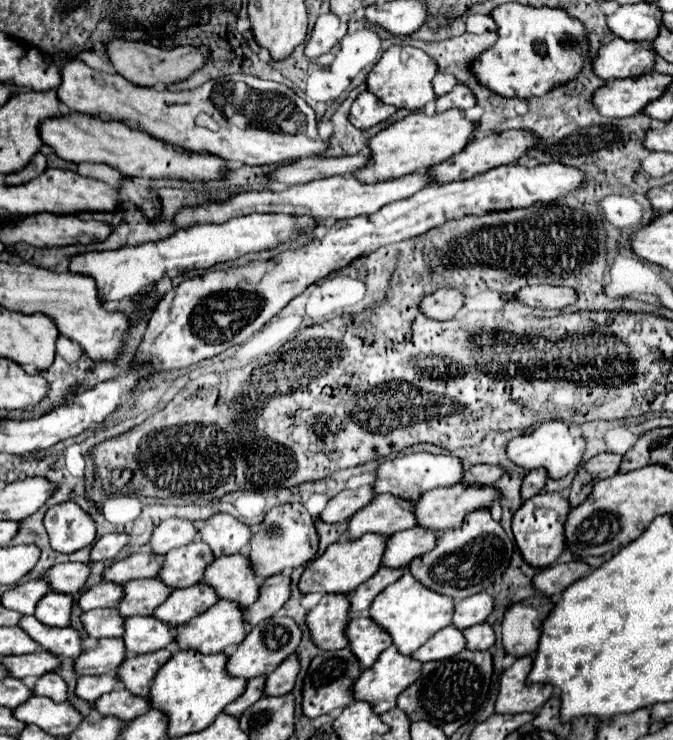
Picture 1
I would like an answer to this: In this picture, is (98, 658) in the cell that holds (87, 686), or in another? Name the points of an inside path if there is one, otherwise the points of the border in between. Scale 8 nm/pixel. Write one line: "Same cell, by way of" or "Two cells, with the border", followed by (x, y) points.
Two cells, with the border (79, 677), (87, 675), (99, 676), (107, 673), (115, 673)

